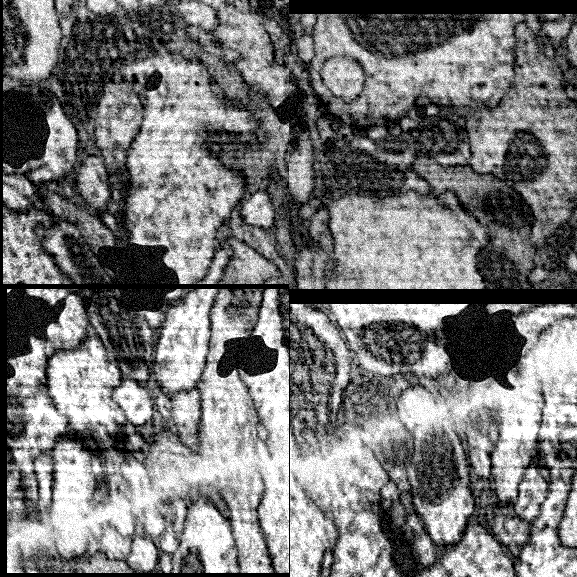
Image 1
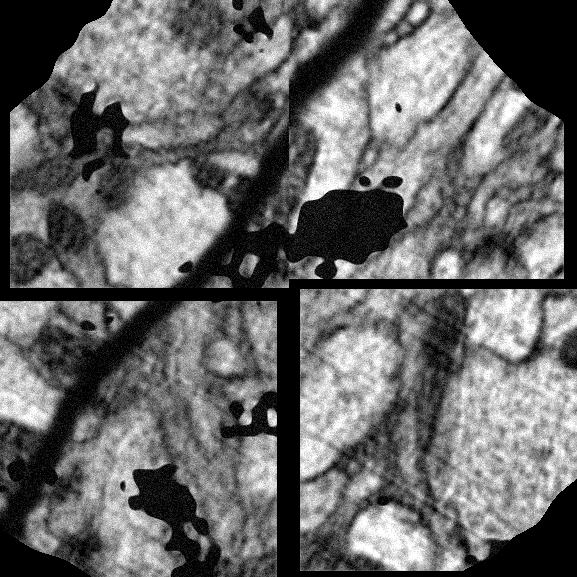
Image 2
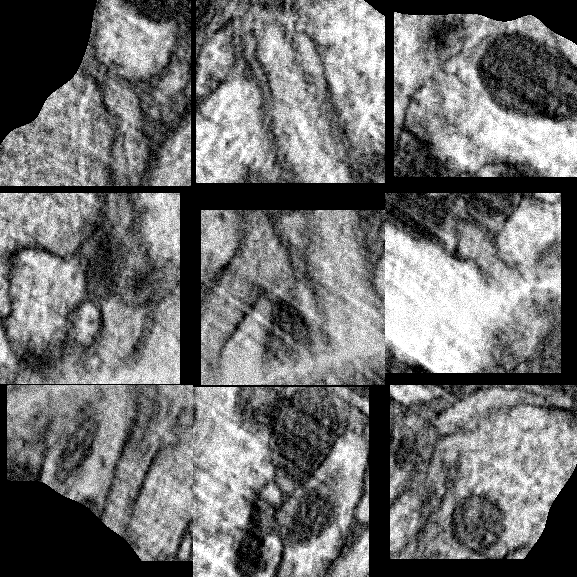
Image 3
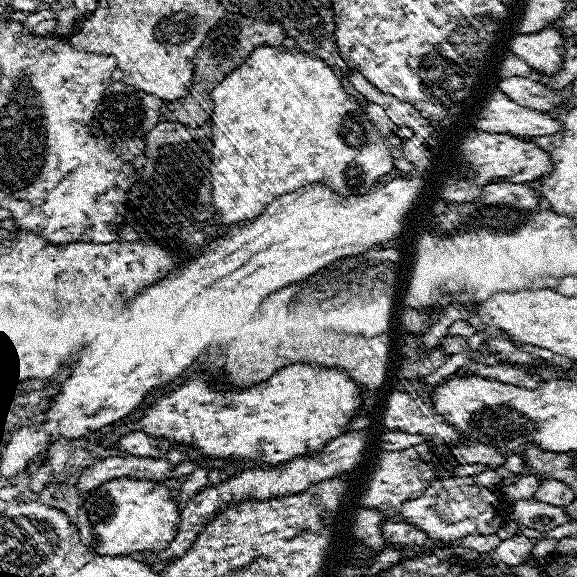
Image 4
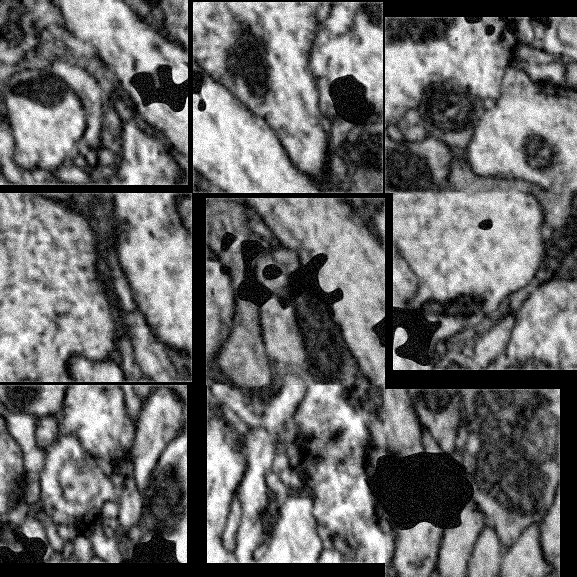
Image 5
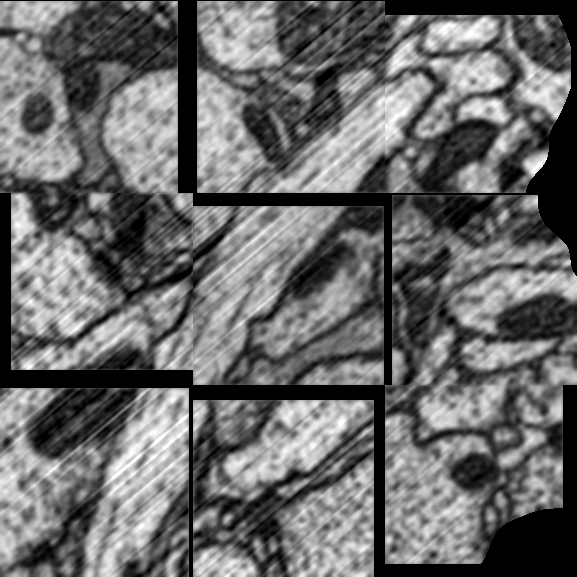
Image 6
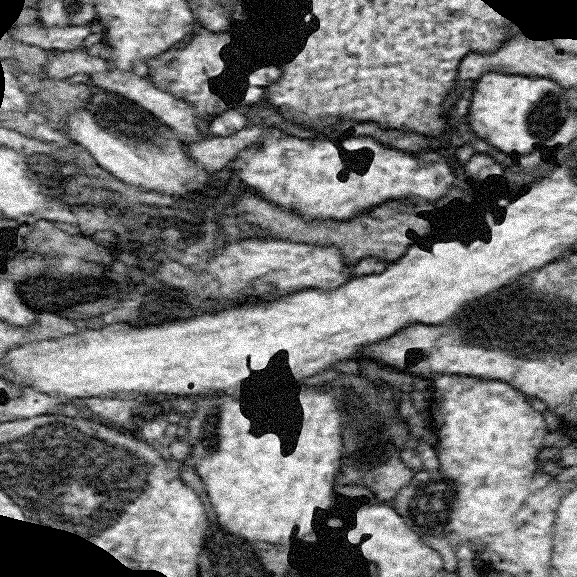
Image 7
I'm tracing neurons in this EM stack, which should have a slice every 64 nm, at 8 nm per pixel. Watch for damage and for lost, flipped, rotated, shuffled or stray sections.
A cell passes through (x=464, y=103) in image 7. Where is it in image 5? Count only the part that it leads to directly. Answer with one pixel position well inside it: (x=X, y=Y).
(x=73, y=177)

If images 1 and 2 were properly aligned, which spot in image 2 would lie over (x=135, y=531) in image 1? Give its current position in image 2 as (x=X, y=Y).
(x=554, y=178)

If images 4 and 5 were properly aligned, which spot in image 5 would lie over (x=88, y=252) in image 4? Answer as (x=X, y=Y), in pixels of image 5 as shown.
(x=305, y=86)

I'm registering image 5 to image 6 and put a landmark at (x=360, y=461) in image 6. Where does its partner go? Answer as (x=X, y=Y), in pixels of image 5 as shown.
(x=111, y=303)

